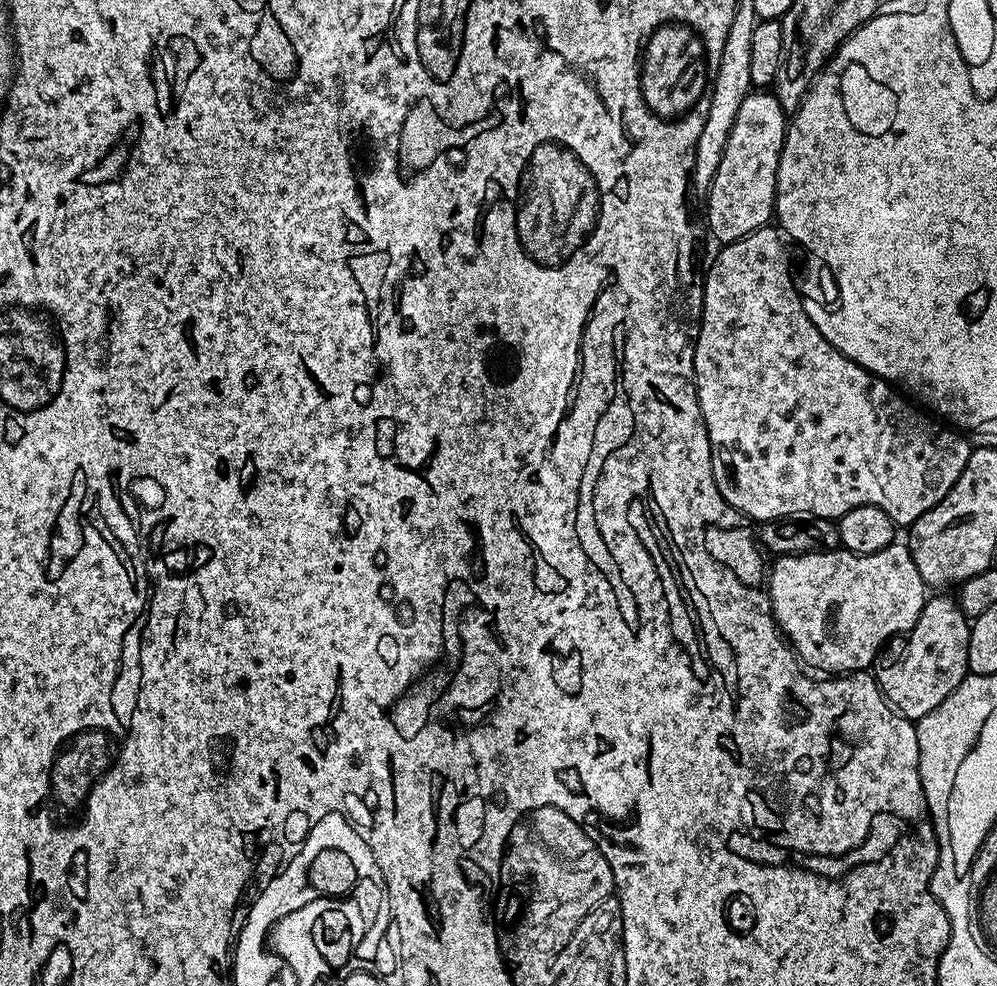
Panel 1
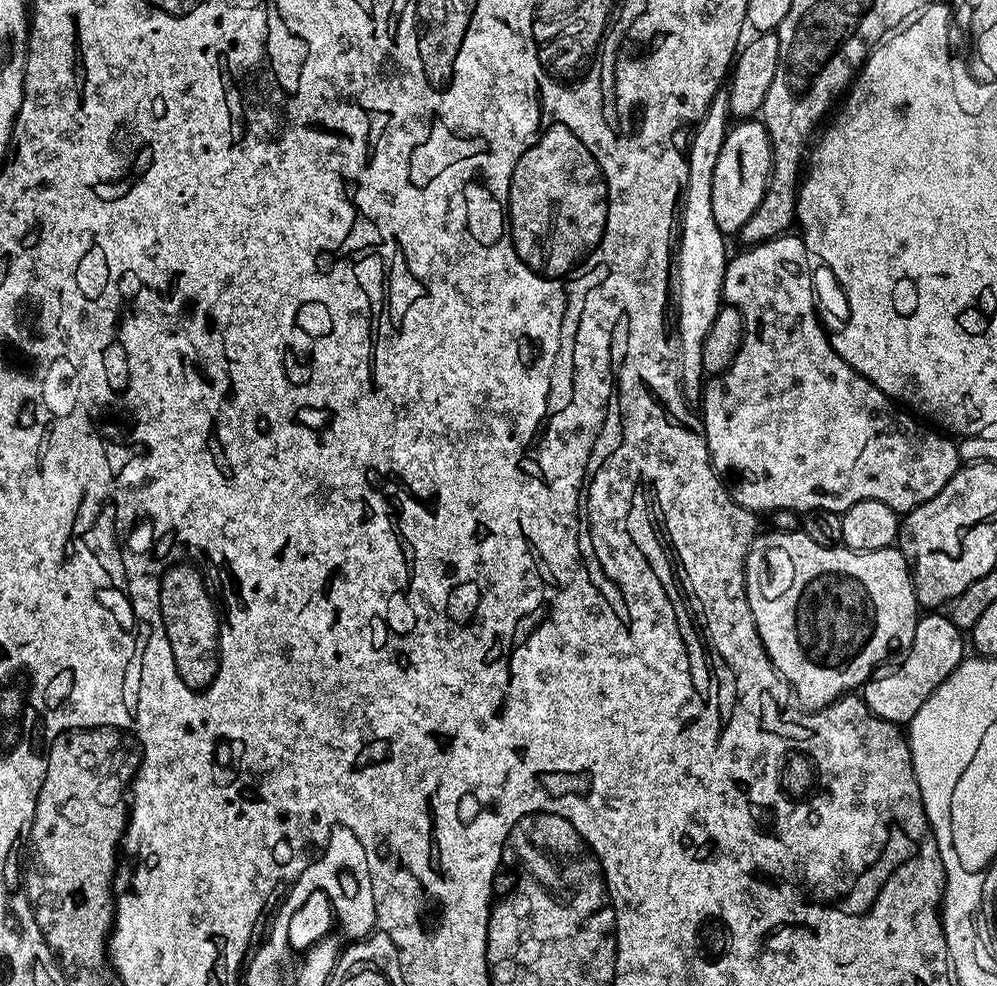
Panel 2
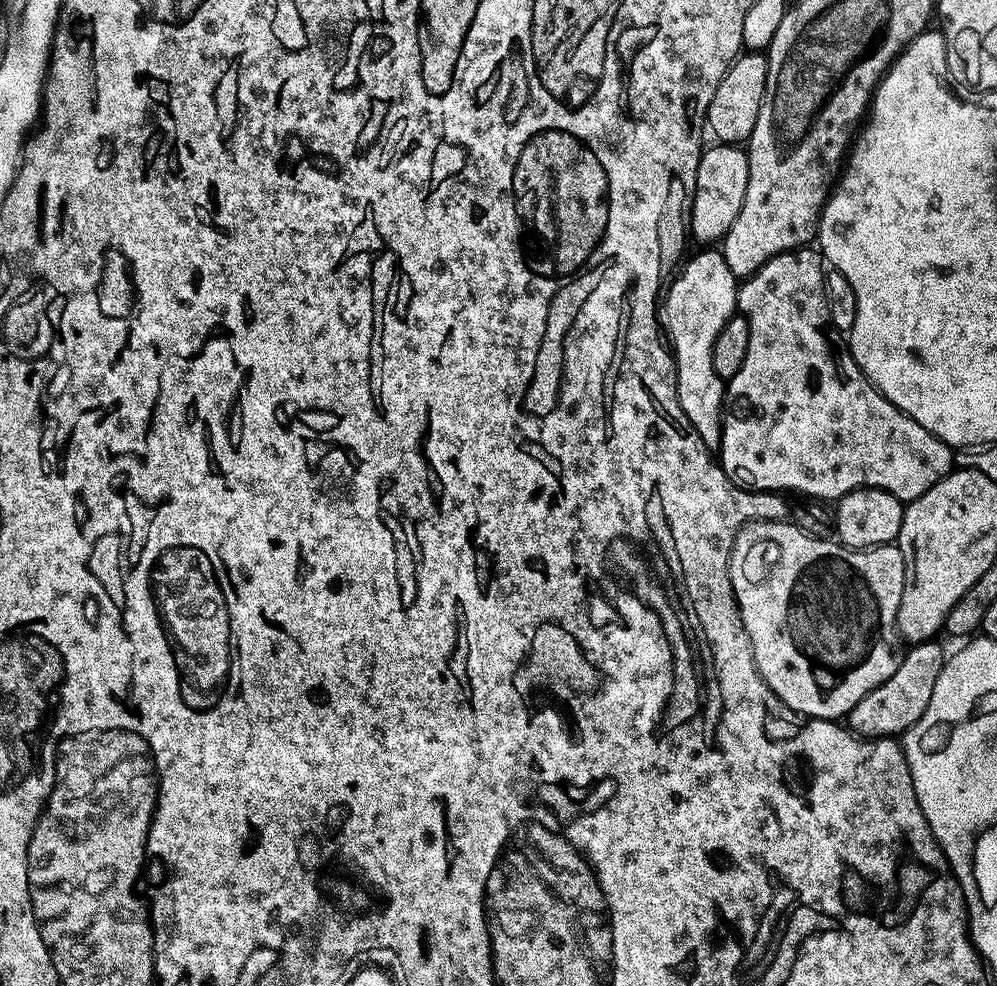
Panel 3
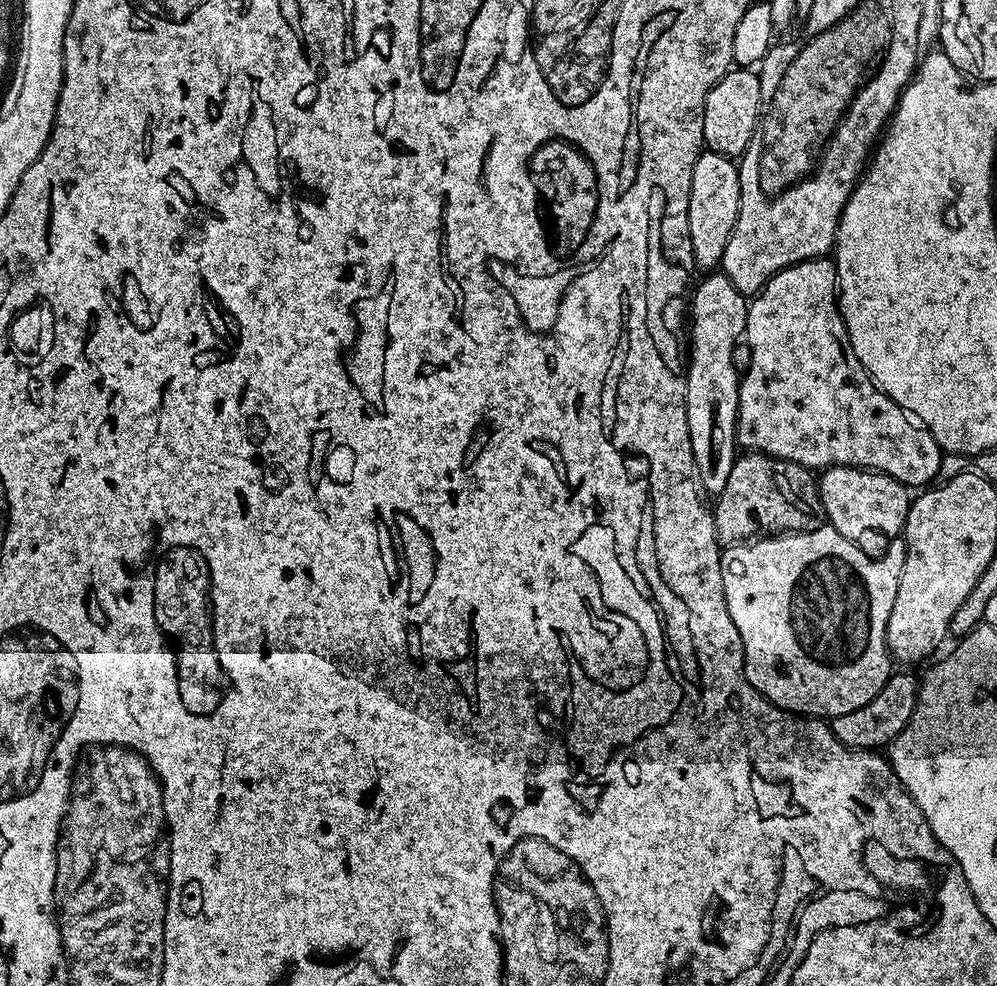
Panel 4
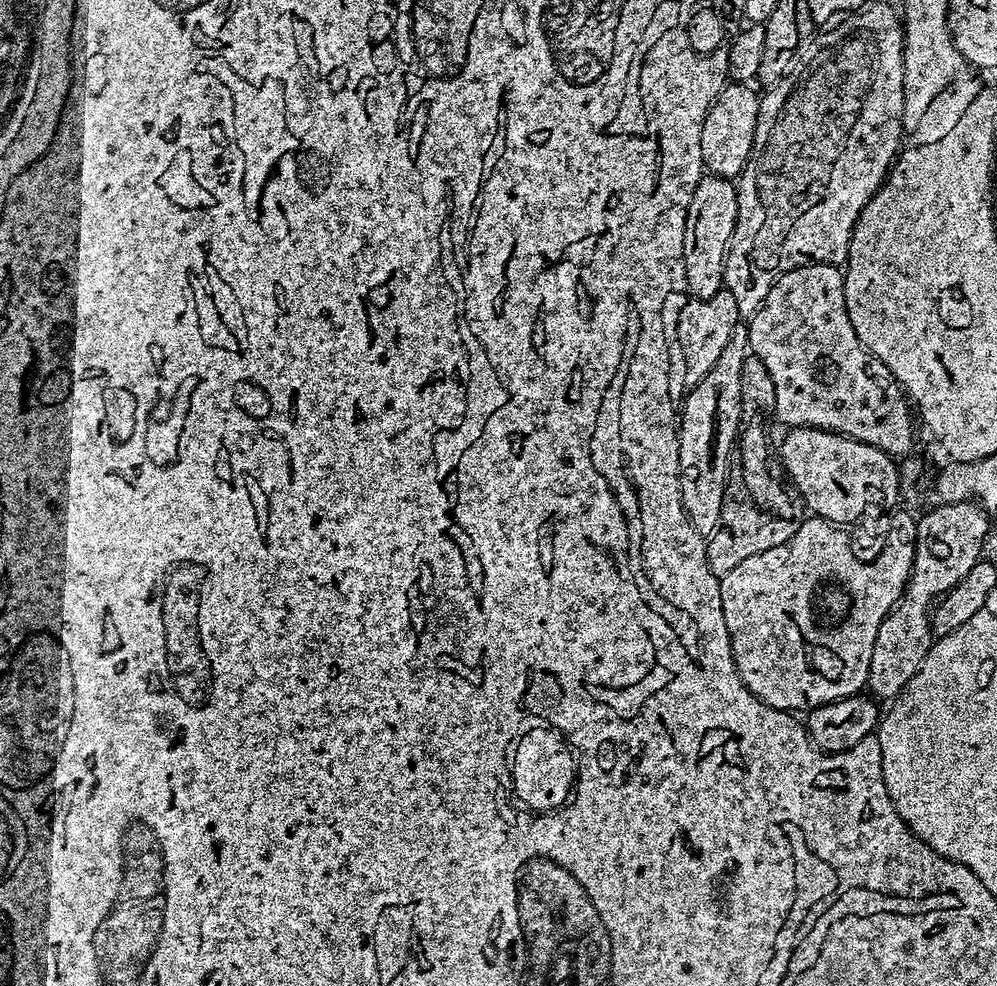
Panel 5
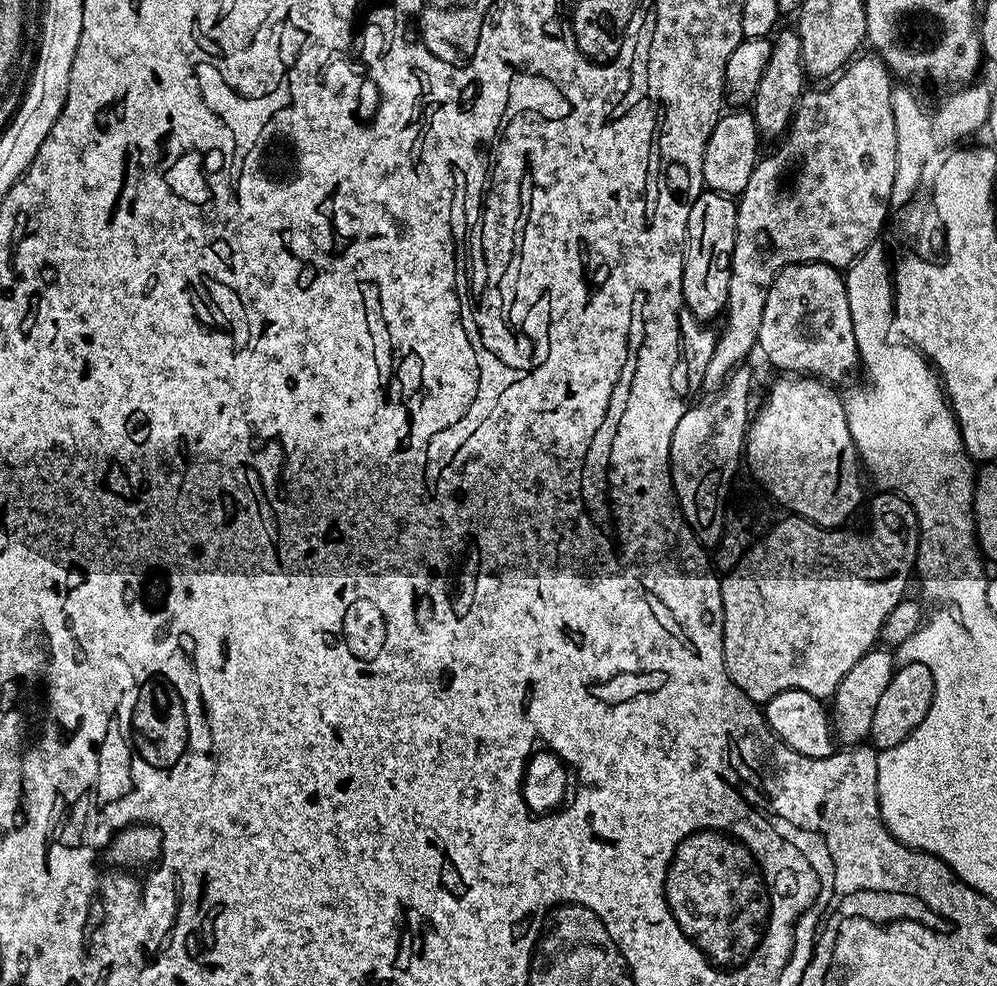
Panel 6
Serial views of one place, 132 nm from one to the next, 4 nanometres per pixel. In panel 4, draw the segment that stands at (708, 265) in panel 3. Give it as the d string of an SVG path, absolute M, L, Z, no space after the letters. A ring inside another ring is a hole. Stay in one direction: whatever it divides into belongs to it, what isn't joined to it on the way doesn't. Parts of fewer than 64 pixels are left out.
M723 271L705 276L692 296L692 361L686 364L688 393L684 405L701 489L719 494L738 455L736 415L741 377L738 372L736 376L736 339L741 339L748 327L749 301Z

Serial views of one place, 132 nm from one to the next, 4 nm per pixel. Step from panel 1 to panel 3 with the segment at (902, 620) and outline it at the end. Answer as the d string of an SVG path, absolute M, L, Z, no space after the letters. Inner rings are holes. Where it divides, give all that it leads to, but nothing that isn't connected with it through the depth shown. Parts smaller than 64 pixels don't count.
M753 519L752 523L745 524L736 535L736 541L732 547L732 557L728 567L732 589L736 595L736 604L740 607L740 617L746 626L746 634L752 643L752 653L756 668L760 671L760 676L774 690L774 694L794 714L799 714L805 718L811 718L816 722L827 720L839 721L847 717L851 708L858 706L870 690L874 690L894 670L898 670L902 659L902 637L900 627L896 624L898 618L898 606L902 602L902 590L904 589L904 559L899 547L895 543L882 544L874 548L850 548L846 544L841 544L832 538L821 538L812 535L811 532L804 531L799 524L789 522L783 524L780 520L760 520Z

